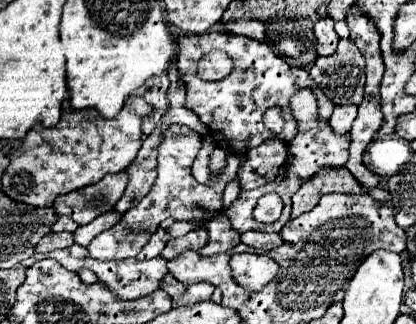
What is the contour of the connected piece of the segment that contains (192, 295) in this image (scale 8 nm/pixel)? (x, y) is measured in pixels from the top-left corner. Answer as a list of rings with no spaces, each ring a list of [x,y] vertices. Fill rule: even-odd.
[[[166,274],[160,288],[172,298],[172,306],[192,306],[204,300],[210,300],[214,286],[208,282],[198,284],[180,284],[172,274]]]

